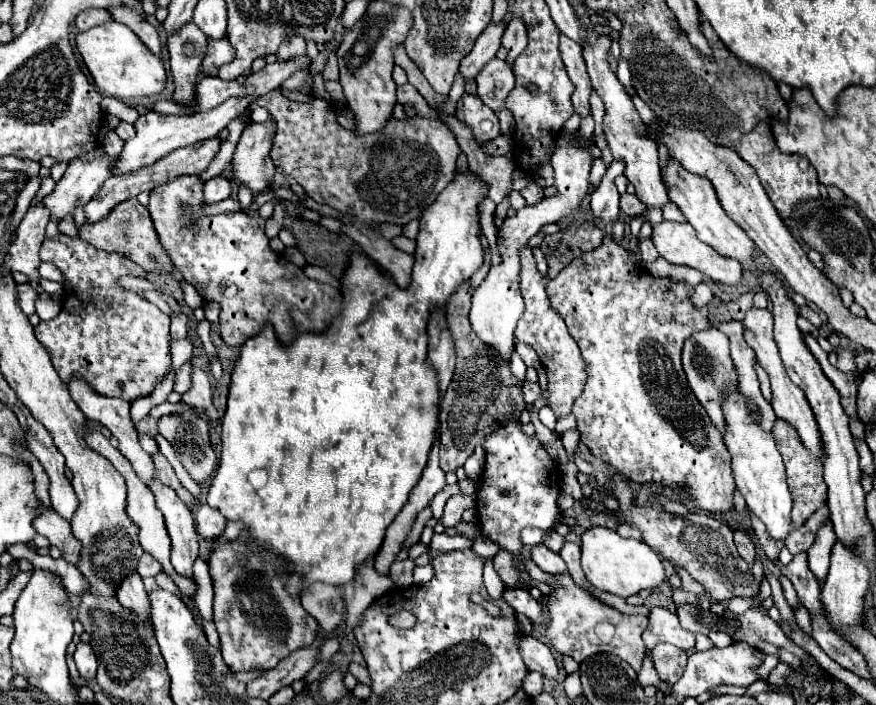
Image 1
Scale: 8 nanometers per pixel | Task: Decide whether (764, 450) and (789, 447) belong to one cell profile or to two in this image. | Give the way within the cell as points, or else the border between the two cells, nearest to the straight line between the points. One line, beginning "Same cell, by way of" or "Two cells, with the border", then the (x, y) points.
Two cells, with the border (772, 433), (786, 468), (786, 481), (793, 497), (791, 520), (796, 527)

